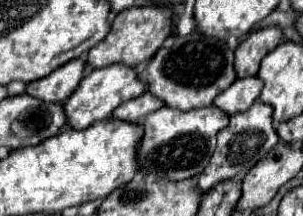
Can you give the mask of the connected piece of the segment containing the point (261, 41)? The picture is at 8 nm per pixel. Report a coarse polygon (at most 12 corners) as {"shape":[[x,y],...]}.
{"shape":[[265,27],[235,49],[235,75],[257,75],[261,59],[277,47],[283,33]]}

